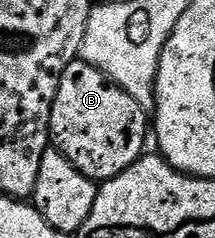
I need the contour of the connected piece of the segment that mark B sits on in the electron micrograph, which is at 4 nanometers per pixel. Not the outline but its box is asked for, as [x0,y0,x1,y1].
[50,61,149,181]

